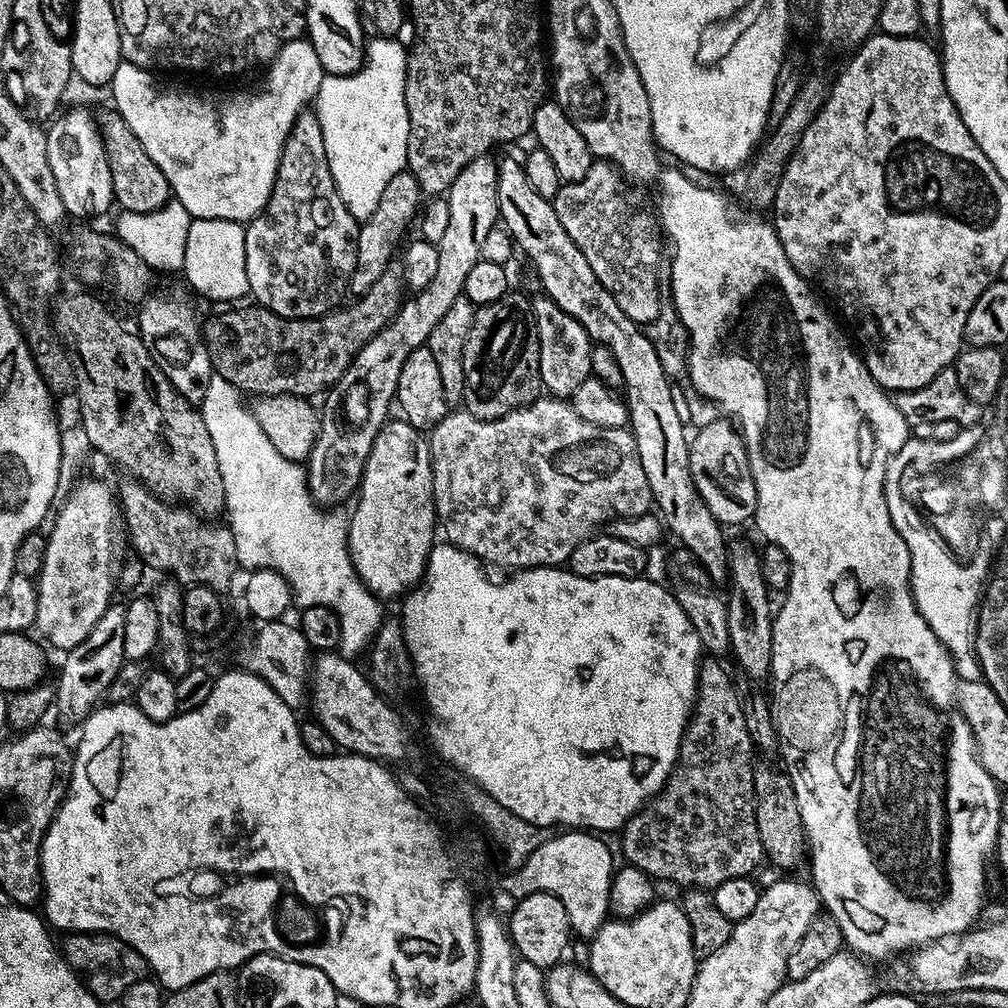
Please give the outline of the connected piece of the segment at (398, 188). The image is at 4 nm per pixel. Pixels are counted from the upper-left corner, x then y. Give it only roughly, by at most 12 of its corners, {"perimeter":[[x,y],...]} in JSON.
{"perimeter":[[411,172],[390,178],[360,224],[348,292],[362,296],[393,263],[417,219]]}

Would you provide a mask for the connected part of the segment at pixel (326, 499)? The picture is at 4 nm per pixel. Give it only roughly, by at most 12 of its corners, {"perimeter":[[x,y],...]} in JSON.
{"perimeter":[[498,164],[447,190],[438,270],[327,389],[309,492],[359,489],[406,358],[427,345],[500,218]]}

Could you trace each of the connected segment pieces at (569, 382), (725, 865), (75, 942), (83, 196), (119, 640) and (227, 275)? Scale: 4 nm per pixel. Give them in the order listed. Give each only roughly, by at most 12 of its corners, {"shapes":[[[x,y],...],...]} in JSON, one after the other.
{"shapes":[[[549,296],[532,300],[540,382],[571,398],[594,342]],[[716,658],[620,848],[716,890],[765,859],[754,745]],[[107,932],[62,940],[64,961],[96,1000],[119,1001],[149,971]],[[97,117],[53,122],[46,158],[65,213],[88,222],[113,207]],[[126,606],[65,653],[55,711],[87,719],[124,664]],[[191,219],[182,276],[220,302],[250,294],[245,225]]]}

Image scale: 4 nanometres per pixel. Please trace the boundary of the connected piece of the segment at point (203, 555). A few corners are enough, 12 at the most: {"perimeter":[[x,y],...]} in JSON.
{"perimeter":[[117,484],[125,535],[181,585],[224,590],[238,572],[228,526]]}

